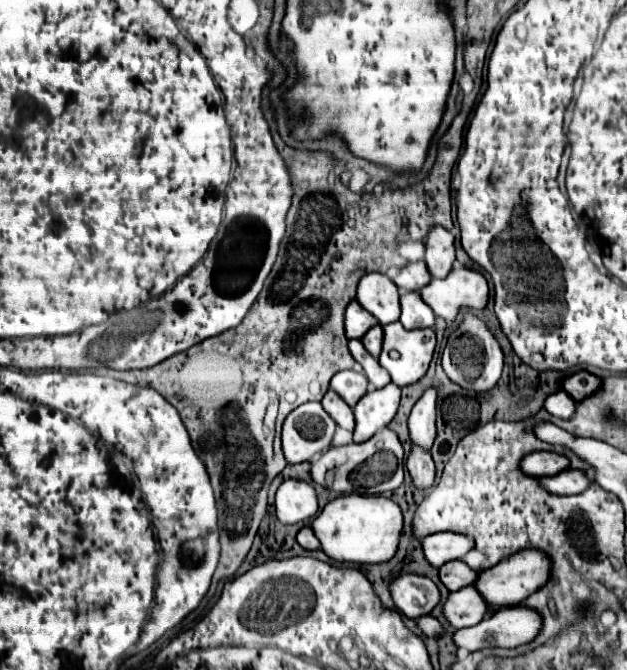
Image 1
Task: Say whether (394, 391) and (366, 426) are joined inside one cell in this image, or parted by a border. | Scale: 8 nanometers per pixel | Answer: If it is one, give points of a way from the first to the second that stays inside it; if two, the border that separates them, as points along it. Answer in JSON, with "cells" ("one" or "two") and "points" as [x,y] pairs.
{"cells":"one","points":[[376,416]]}

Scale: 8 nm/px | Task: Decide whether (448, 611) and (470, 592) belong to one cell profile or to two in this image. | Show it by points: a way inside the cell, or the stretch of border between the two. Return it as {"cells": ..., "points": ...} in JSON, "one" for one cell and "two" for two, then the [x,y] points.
{"cells":"one","points":[[459,604]]}

